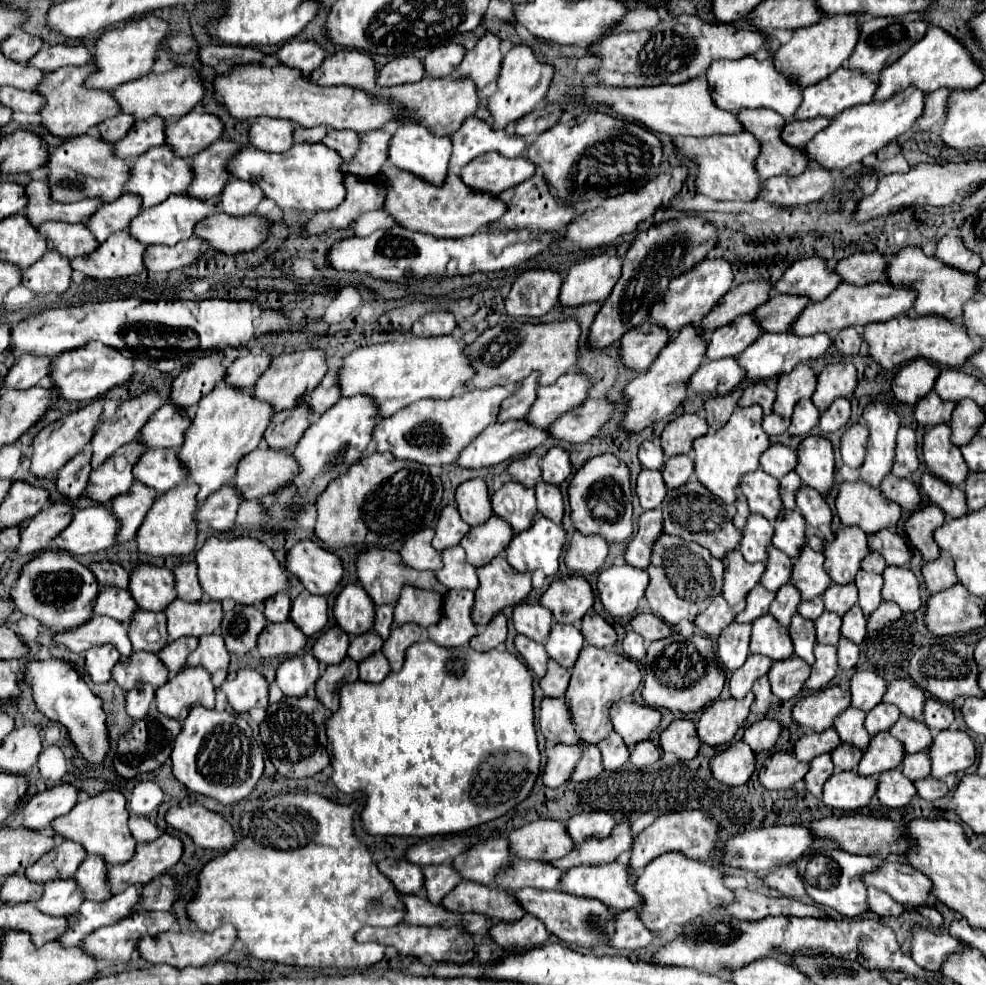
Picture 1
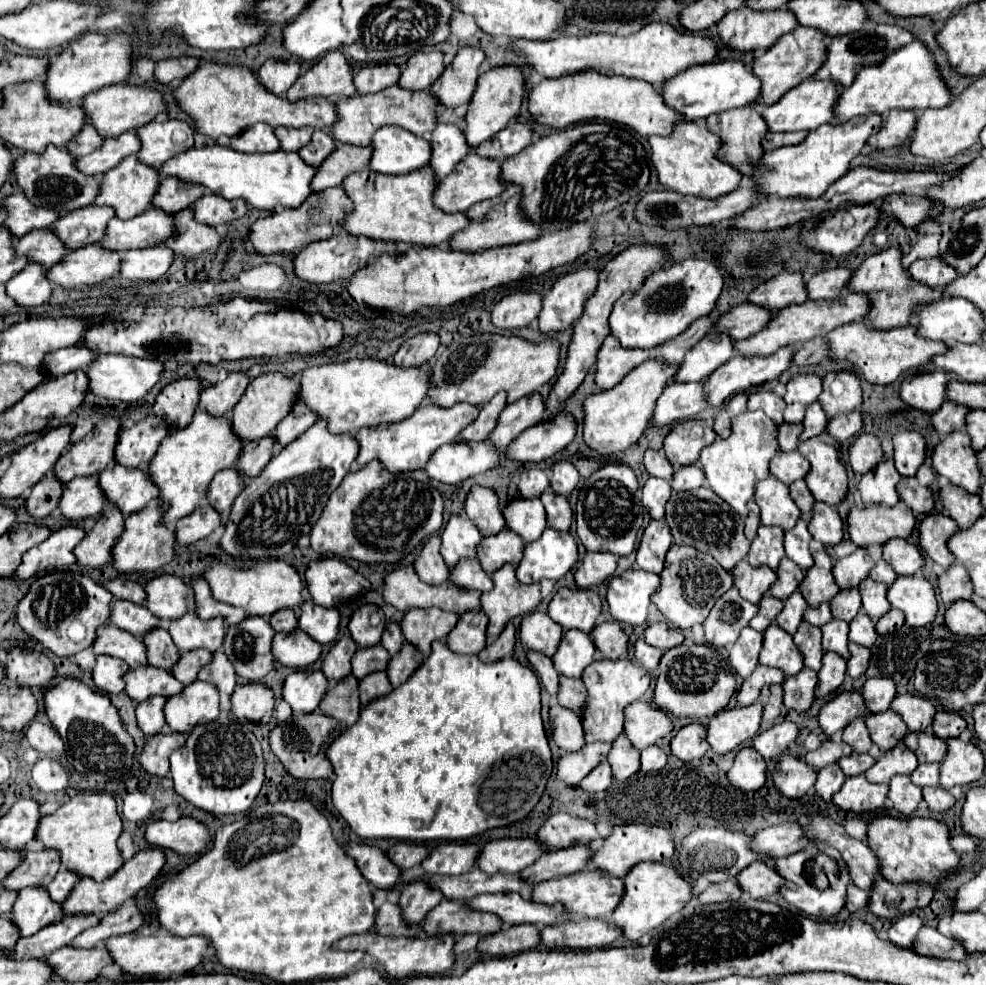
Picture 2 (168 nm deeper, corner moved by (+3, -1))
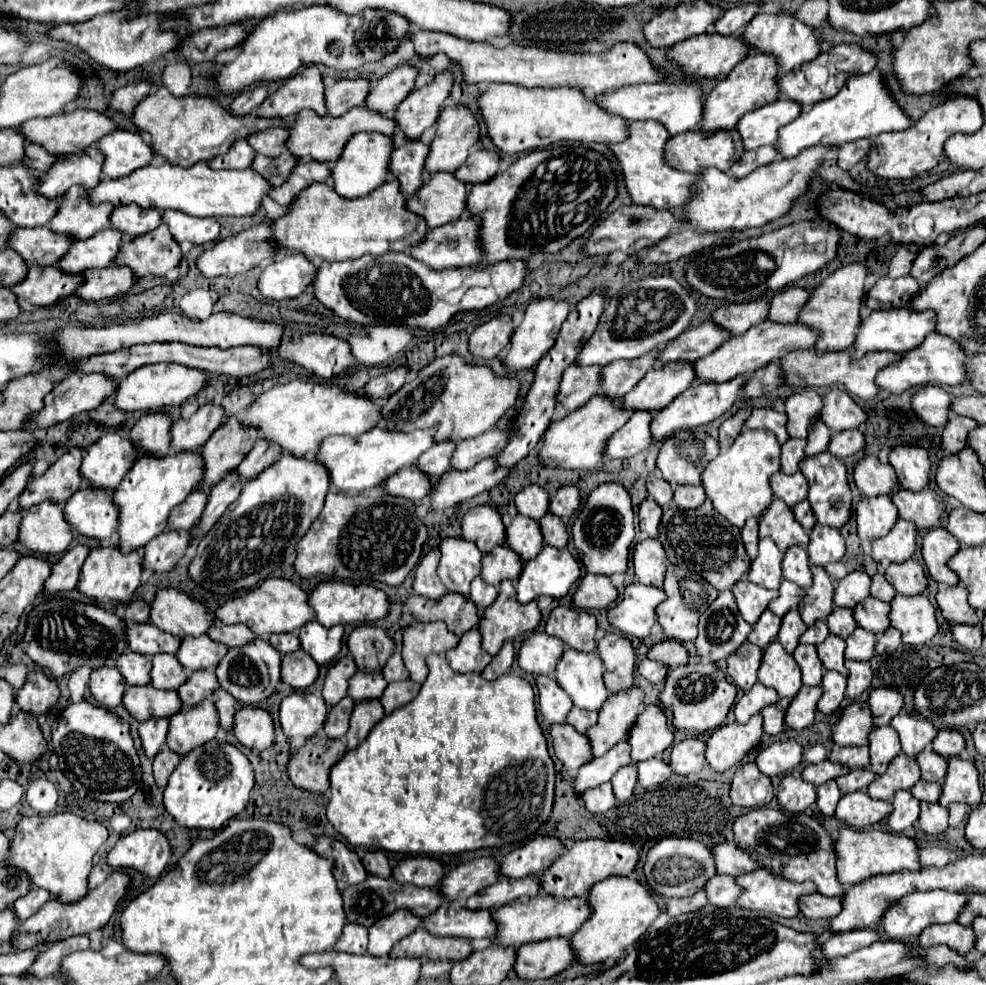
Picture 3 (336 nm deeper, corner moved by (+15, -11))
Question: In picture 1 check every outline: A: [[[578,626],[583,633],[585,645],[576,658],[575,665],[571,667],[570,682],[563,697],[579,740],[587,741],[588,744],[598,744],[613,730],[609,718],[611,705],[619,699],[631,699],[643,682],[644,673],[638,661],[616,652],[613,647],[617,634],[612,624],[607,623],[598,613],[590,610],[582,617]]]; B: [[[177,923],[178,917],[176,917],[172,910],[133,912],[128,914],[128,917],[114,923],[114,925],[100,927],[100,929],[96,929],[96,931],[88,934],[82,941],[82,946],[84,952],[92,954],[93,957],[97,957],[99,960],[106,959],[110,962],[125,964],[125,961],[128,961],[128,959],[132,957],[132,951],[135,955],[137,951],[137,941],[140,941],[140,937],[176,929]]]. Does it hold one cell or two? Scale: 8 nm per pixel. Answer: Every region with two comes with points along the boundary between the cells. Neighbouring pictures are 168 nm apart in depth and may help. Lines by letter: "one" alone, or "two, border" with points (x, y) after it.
A: two, border (585, 644), (599, 646), (612, 648)
B: one

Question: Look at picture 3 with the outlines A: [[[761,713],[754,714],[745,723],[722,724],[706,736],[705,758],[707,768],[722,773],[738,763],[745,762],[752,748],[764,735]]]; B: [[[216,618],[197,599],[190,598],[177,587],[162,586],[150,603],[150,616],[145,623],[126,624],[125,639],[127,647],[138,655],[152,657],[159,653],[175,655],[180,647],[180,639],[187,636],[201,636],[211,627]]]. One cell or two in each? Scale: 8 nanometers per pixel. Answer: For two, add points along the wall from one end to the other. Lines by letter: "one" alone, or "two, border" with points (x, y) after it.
A: one
B: two, border (147, 621), (163, 630), (179, 639)

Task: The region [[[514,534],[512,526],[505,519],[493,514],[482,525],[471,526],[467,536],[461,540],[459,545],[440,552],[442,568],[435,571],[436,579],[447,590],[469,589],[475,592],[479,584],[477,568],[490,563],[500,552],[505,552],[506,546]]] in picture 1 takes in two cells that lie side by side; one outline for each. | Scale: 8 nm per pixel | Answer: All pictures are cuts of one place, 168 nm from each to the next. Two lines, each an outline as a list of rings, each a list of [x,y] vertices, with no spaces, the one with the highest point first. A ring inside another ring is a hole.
[[[492,514],[482,525],[471,526],[460,545],[469,563],[478,568],[490,563],[500,552],[505,552],[514,534],[505,519]]]
[[[456,545],[454,548],[440,552],[442,568],[435,571],[436,579],[447,590],[469,589],[475,592],[479,580],[476,574],[477,567],[466,559],[464,548]]]

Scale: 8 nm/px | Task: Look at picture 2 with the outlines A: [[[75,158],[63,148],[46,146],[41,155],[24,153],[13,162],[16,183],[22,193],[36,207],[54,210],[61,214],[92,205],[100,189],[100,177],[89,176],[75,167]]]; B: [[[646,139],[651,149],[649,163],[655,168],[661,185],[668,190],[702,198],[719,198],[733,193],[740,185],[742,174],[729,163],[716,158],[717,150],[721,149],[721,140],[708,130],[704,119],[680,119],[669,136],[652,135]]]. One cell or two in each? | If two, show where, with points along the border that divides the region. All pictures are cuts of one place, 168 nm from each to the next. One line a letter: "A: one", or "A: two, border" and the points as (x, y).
A: one
B: one

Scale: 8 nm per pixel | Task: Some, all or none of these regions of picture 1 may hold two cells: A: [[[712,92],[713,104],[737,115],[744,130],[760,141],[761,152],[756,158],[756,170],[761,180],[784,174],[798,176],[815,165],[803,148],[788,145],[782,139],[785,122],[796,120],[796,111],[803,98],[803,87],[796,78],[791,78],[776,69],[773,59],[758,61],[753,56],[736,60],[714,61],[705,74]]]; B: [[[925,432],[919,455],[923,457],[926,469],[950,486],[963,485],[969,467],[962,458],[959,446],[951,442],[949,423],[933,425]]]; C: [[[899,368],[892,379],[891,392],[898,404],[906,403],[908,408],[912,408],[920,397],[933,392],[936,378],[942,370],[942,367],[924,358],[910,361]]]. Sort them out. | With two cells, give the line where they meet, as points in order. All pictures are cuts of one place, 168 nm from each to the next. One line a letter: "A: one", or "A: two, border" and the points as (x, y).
A: two, border (736, 114), (742, 108), (764, 107), (771, 108), (785, 121)
B: one
C: one

